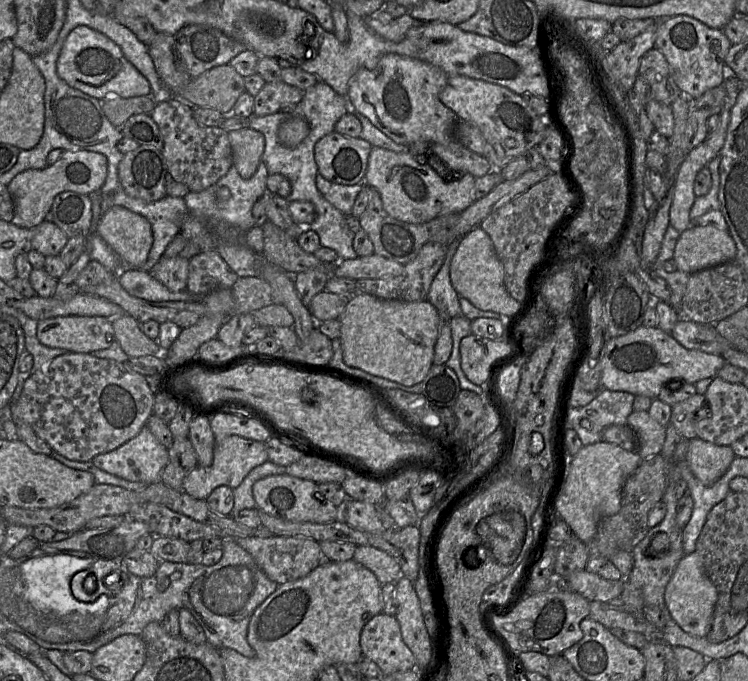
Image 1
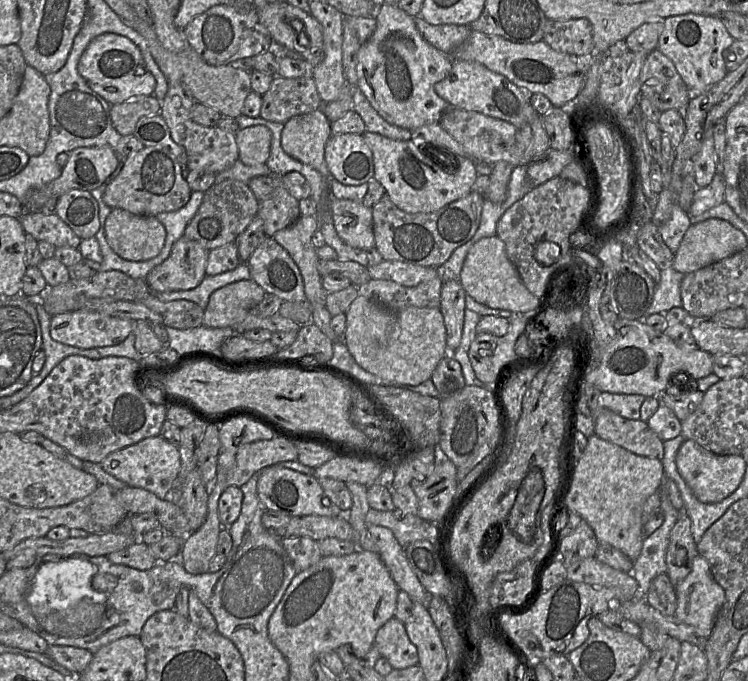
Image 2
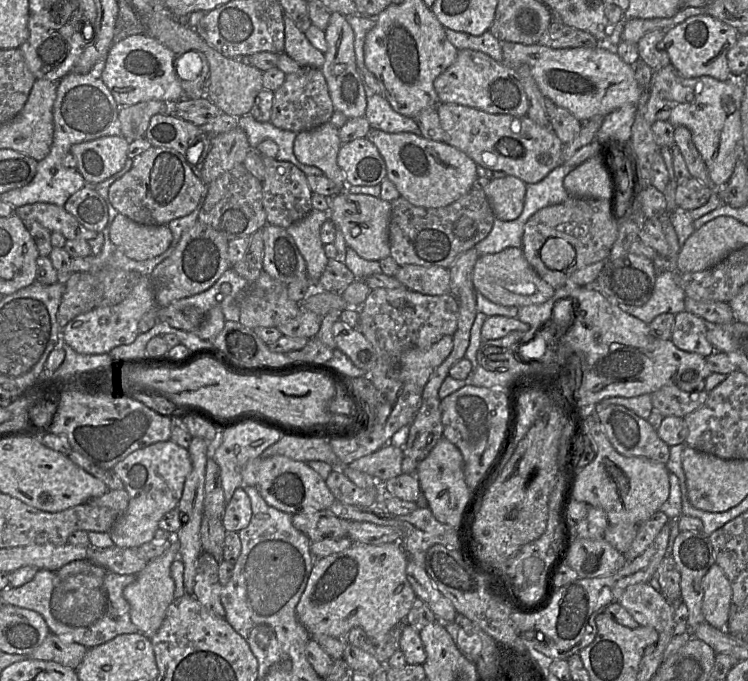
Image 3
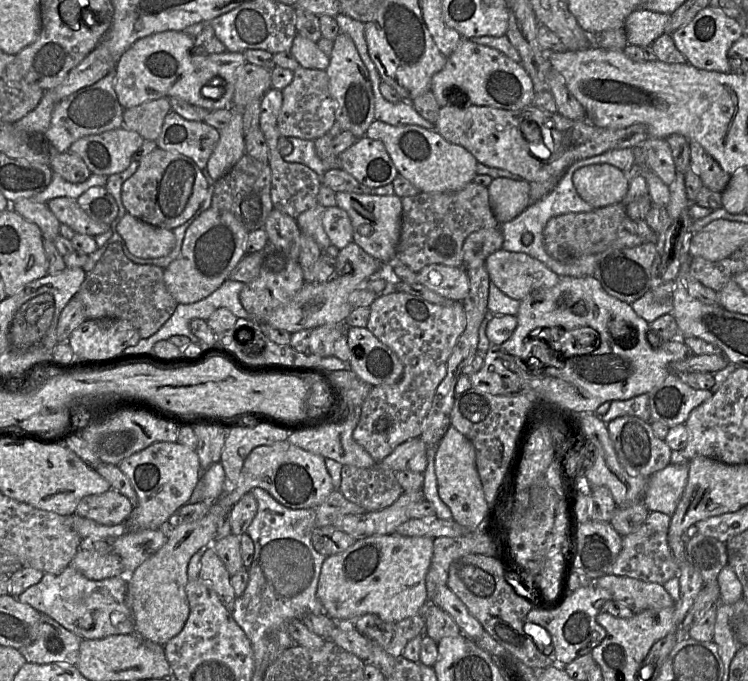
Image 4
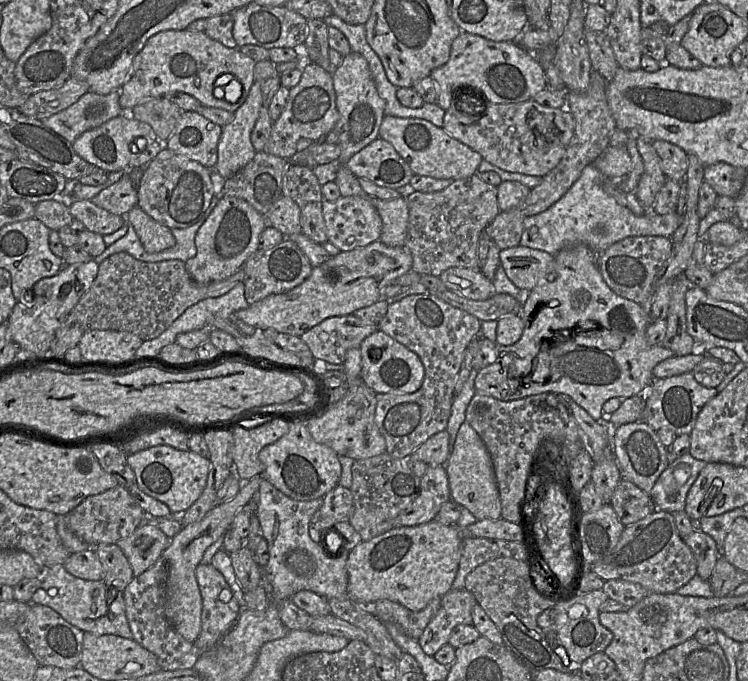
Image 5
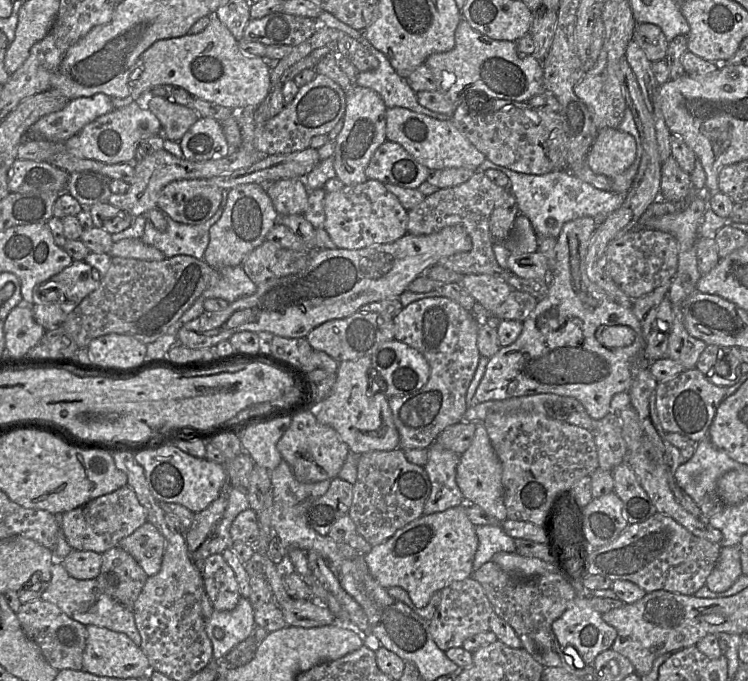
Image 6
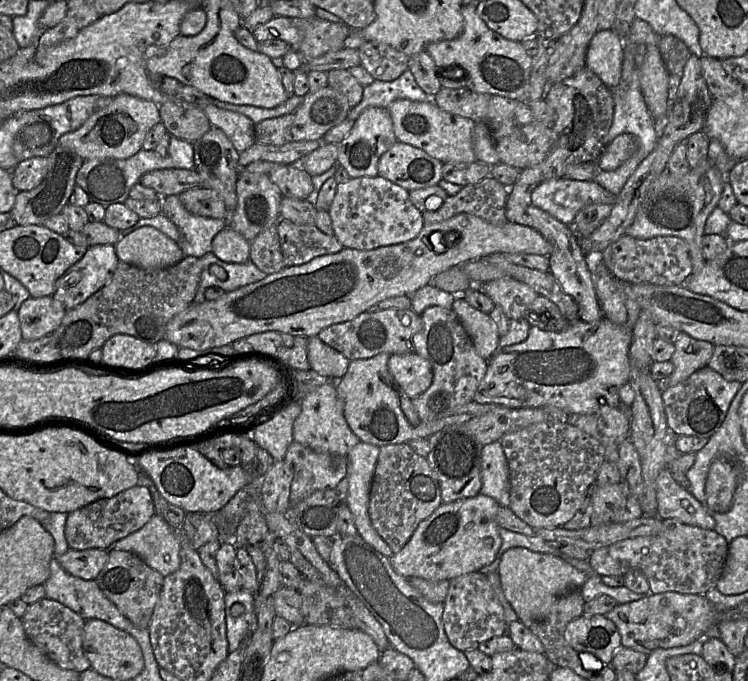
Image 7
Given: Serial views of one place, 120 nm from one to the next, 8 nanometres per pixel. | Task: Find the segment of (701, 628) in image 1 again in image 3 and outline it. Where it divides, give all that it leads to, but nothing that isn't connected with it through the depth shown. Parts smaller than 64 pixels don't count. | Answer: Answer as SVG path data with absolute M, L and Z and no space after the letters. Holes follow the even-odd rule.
M714 563L701 581L703 589L702 613L705 622L725 629L732 599L732 587L722 568Z

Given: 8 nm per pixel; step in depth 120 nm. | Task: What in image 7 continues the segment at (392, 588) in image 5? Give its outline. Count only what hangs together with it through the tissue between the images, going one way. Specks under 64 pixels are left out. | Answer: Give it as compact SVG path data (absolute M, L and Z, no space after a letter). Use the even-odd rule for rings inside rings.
M483 494L447 504L442 503L418 525L407 544L390 557L394 570L405 578L419 577L429 581L451 580L463 574L479 571L496 559L501 548L500 527L496 522L500 507L495 499Z

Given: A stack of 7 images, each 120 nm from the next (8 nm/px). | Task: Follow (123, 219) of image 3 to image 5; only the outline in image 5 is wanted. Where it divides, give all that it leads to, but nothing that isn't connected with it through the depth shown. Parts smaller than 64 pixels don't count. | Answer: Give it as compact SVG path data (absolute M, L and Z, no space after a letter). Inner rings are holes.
M138 206L128 212L127 220L136 231L146 252L160 252L175 244L171 229L155 221Z

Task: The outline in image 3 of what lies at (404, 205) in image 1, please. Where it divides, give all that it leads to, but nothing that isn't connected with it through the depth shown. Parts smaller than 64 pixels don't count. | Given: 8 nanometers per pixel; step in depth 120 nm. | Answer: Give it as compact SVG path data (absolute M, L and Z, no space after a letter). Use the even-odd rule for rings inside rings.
M370 129L366 138L382 155L387 169L386 178L393 182L400 196L414 206L448 206L467 194L478 177L477 164L465 153L445 142L428 140L409 132L387 133L377 129Z

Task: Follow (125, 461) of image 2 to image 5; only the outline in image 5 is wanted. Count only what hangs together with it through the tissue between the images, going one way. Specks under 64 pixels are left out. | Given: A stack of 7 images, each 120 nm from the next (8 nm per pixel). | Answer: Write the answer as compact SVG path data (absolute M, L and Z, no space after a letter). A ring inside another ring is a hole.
M167 445L128 455L127 463L135 473L139 489L166 504L172 513L184 513L197 501L206 487L210 469L208 457Z

